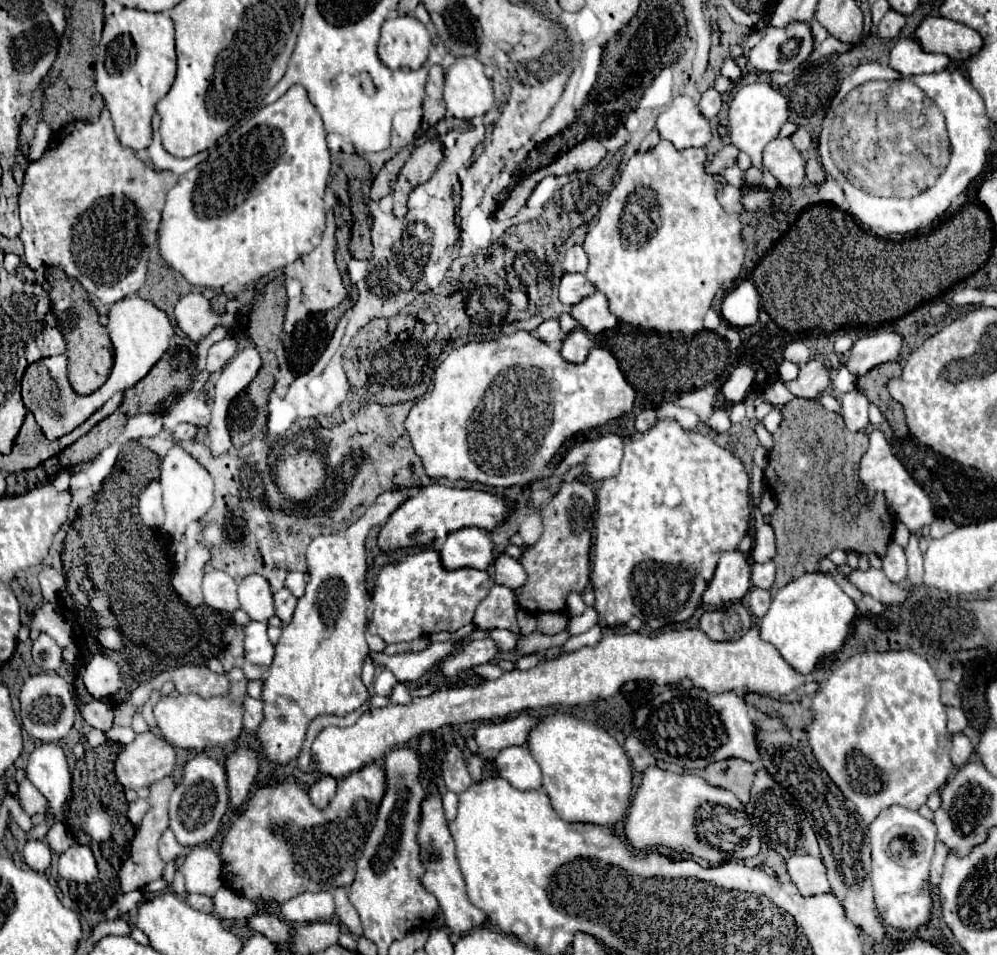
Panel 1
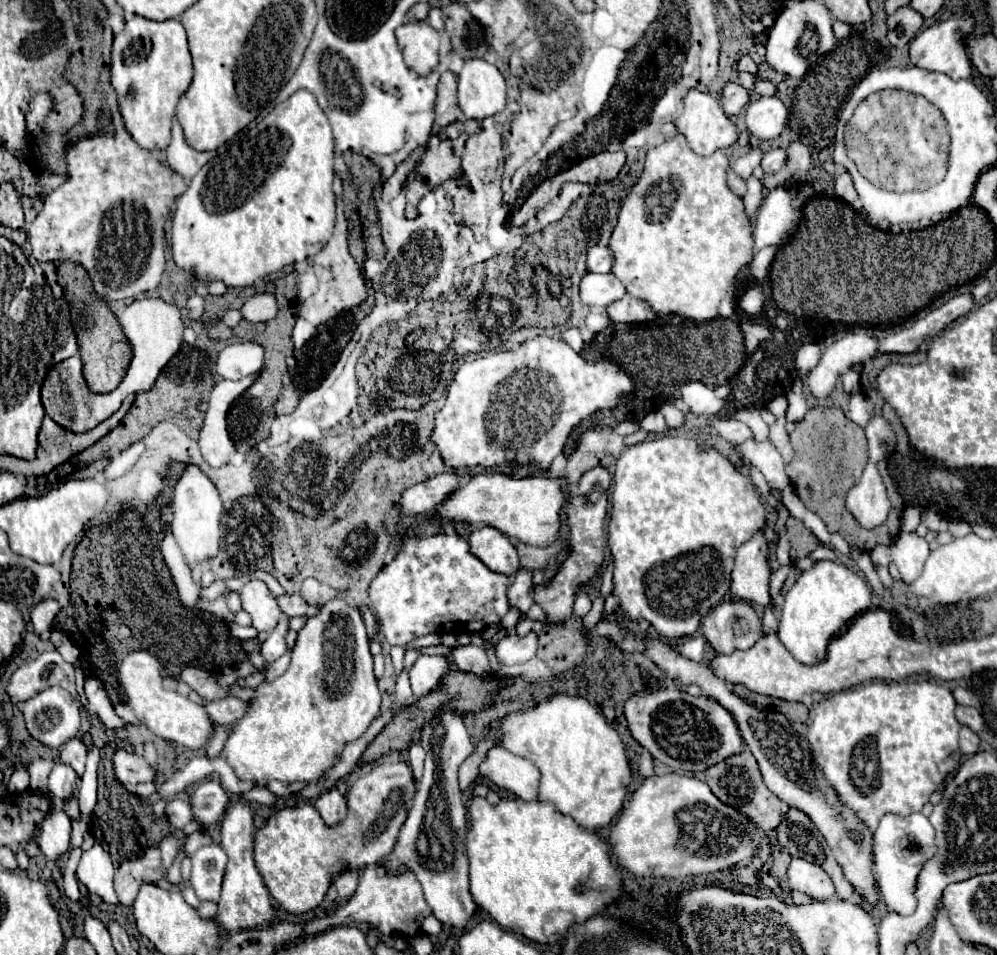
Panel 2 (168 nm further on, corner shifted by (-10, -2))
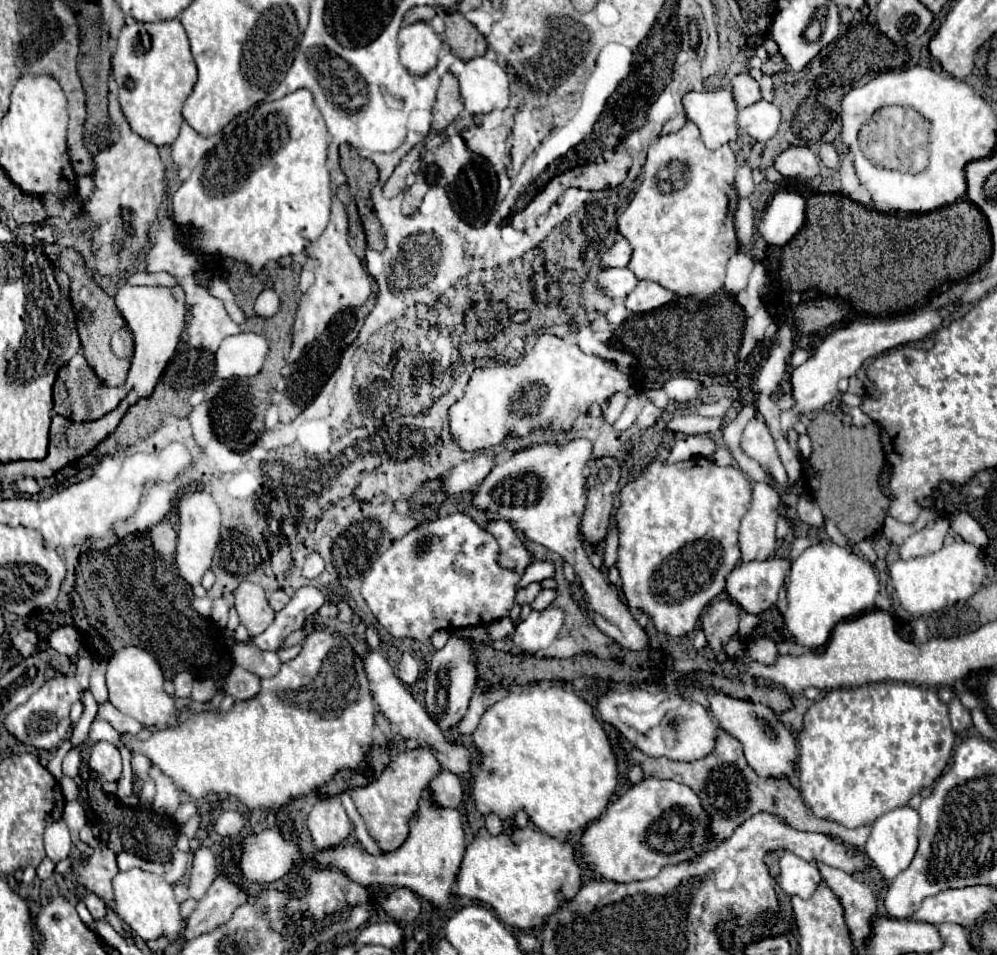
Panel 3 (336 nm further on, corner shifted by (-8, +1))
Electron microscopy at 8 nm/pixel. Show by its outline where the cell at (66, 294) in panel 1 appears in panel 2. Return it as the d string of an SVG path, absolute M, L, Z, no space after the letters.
M64 261L56 267L56 273L58 273L58 283L64 287L64 295L70 303L72 325L74 325L74 331L78 337L80 357L84 361L86 383L90 387L90 391L94 391L94 393L110 393L124 379L124 371L116 371L110 367L110 355L108 355L112 343L126 339L122 333L122 327L120 327L116 315L104 303L104 299L92 289L92 281L82 265L72 263L72 261Z

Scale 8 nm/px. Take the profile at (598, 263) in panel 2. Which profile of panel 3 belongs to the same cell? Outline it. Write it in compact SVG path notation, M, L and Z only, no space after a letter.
M618 236L614 246L602 254L602 268L622 268L630 262L630 254L630 244L622 236Z

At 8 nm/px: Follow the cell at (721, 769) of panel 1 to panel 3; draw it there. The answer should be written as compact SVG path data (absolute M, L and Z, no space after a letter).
M718 730L718 742L716 748L710 756L696 760L696 762L674 762L668 758L652 758L648 754L642 754L640 750L632 750L632 758L636 764L642 766L646 776L656 776L656 778L670 778L682 784L688 784L702 800L702 806L708 810L708 814L712 816L712 834L716 838L730 838L734 834L734 830L746 822L748 818L752 818L758 812L768 812L768 814L778 814L778 818L782 818L782 822L790 822L790 826L794 826L796 830L808 830L808 832L824 832L836 838L842 838L844 842L862 848L866 844L866 838L870 834L870 826L862 826L862 828L844 828L836 822L826 822L816 818L810 808L802 802L800 792L788 782L788 780L774 780L774 778L760 778L746 762L744 752L740 742L726 734L724 730Z

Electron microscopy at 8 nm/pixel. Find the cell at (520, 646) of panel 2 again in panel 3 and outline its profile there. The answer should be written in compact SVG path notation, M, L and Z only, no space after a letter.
M546 608L542 612L532 610L532 614L526 620L516 624L512 642L522 652L542 657L542 650L552 644L562 622L564 622L564 612L558 608Z

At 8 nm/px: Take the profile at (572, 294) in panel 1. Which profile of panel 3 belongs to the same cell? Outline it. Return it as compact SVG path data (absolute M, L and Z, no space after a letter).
M604 268L596 276L596 286L598 290L612 300L622 300L626 298L634 286L638 284L636 276L628 268Z

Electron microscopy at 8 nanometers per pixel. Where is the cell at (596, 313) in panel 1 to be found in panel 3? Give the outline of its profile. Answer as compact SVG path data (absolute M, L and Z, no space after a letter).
M638 282L638 286L626 296L624 306L632 314L646 314L646 312L662 308L672 298L674 298L674 294L668 292L668 290L664 290L656 282Z

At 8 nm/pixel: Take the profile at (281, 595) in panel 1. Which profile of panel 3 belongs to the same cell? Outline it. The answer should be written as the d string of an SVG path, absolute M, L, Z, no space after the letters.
M276 590L276 592L272 592L272 596L270 596L270 606L278 612L278 610L282 610L282 608L288 604L288 600L290 600L290 596L288 596L284 590Z

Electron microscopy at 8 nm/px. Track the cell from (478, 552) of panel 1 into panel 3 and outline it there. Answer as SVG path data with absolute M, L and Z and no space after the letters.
M492 520L486 524L486 530L498 540L498 546L500 546L498 564L506 570L514 570L522 574L524 568L530 564L530 554L522 546L514 528L504 520Z

